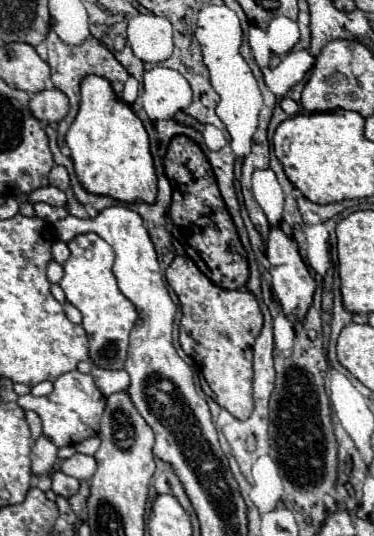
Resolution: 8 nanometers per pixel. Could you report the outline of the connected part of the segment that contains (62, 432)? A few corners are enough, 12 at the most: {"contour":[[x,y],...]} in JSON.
{"contour":[[90,374],[18,398],[58,448],[96,436],[106,398]]}

